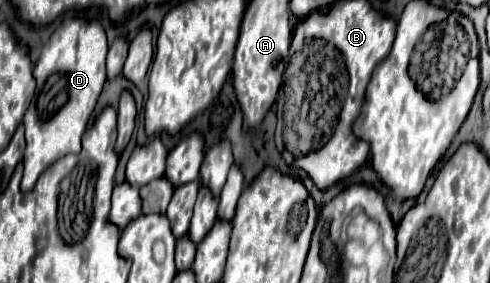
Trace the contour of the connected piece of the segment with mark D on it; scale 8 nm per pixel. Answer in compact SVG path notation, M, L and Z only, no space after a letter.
M63 19L63 23L43 45L41 57L33 69L33 77L37 79L35 99L23 117L27 139L23 157L25 171L21 179L23 193L33 189L41 171L45 171L53 161L61 159L67 153L81 151L81 135L87 129L87 121L107 79L105 55L105 31L99 21L87 19Z

